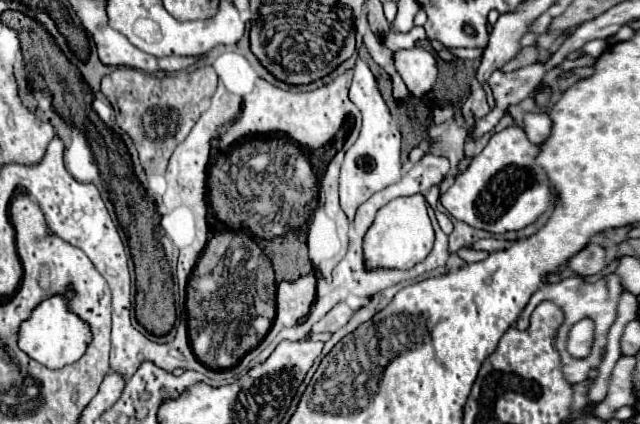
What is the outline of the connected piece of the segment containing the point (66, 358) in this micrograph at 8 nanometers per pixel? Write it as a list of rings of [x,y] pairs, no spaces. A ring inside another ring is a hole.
[[[68,287],[64,293],[54,293],[50,297],[44,297],[30,313],[28,319],[20,323],[18,329],[18,347],[38,361],[40,365],[48,369],[62,369],[66,365],[76,363],[88,349],[88,341],[92,341],[92,329],[88,329],[88,323],[72,313],[70,301],[74,299],[74,291]]]

